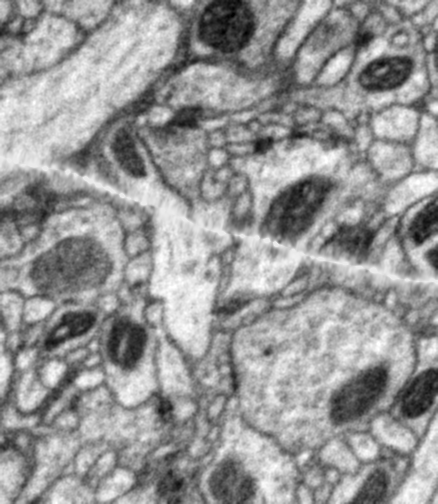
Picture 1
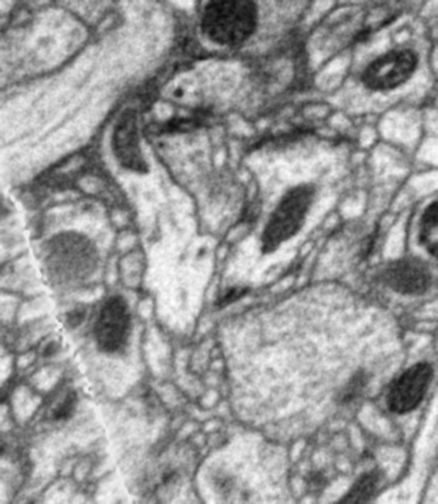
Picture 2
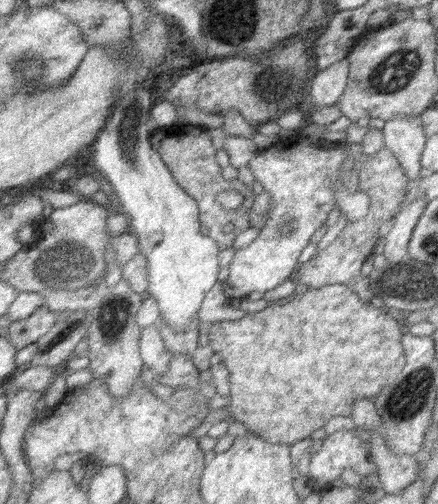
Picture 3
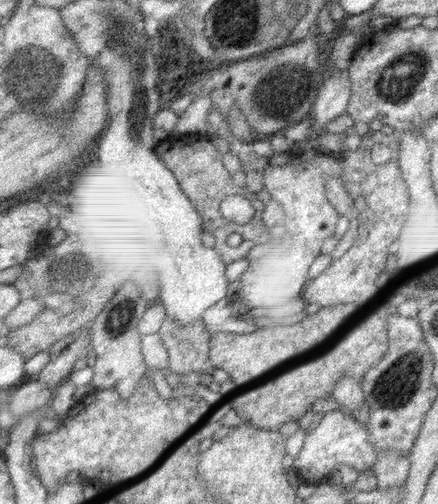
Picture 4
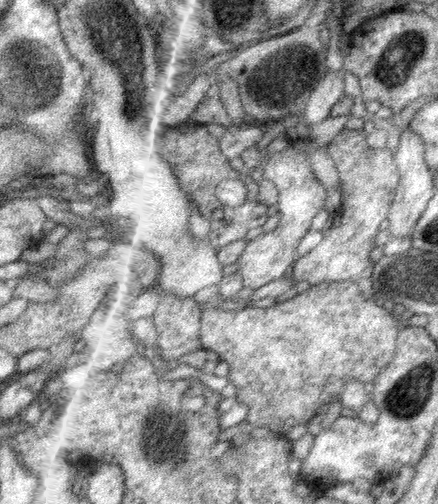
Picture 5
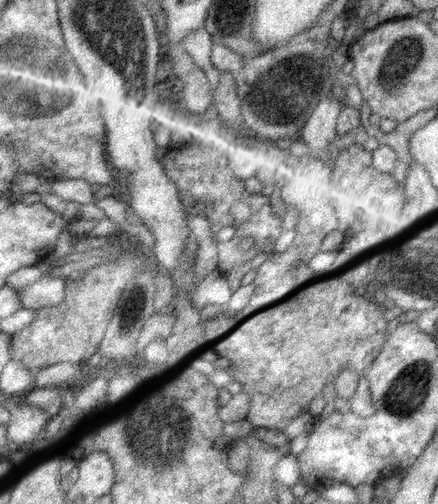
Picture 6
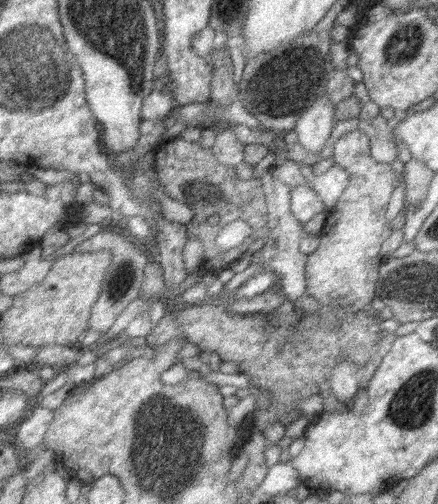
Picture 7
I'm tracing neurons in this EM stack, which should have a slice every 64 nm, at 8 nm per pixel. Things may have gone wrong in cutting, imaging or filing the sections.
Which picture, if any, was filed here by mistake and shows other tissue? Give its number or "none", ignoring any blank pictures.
none

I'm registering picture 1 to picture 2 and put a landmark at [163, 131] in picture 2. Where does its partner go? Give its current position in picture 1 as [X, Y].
[159, 134]

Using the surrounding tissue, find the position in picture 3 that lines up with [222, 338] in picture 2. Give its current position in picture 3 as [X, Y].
[224, 342]

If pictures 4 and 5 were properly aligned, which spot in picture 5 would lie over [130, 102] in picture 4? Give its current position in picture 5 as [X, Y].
[124, 101]

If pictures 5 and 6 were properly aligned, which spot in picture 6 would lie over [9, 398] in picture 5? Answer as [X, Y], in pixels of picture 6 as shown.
[27, 413]

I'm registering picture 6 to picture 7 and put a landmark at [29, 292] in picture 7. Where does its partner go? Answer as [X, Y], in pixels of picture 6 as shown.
[42, 307]

